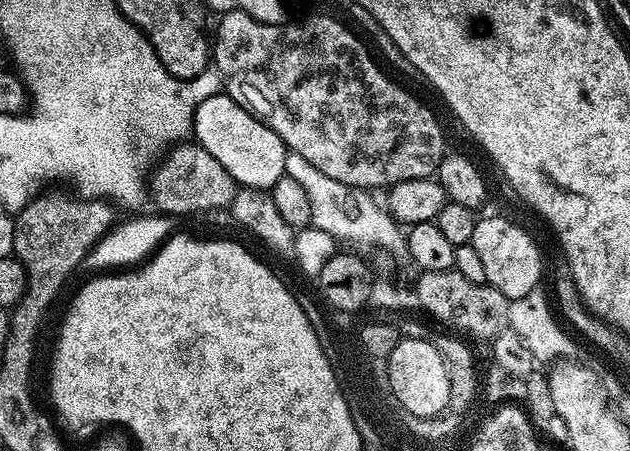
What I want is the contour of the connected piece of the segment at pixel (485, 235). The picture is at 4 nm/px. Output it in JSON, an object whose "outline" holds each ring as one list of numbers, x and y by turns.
{"outline":[[477,217,474,236,470,243,474,252,478,252,478,260,482,260,482,272,484,280,488,285,498,288,502,296,511,299,524,296,532,289,541,285,540,281,540,250,536,247,536,242,519,226,516,222,511,222,508,218,484,218]]}

